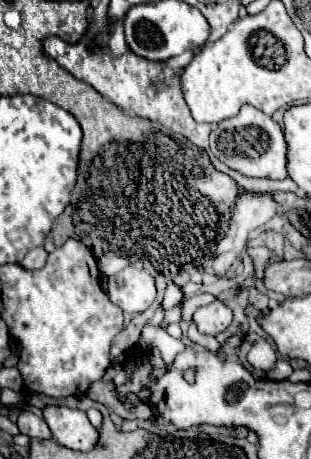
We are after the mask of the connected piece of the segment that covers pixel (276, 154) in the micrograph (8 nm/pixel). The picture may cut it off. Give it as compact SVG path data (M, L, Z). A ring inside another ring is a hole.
M242 107L240 113L232 119L224 119L212 127L210 133L210 151L234 171L246 177L268 177L268 179L286 179L286 141L280 125L272 117L264 115L256 107Z

